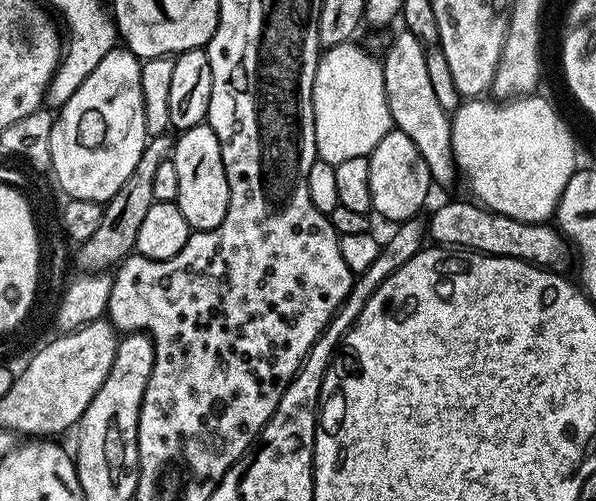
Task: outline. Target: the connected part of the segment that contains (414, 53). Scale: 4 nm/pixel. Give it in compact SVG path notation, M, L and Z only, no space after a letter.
M400 30L393 38L388 53L382 56L382 63L386 82L386 102L390 106L393 125L402 134L406 134L406 138L410 138L414 146L418 146L418 154L426 158L426 166L433 181L437 185L450 183L458 176L452 149L452 122L449 113L444 112L438 103L438 97L430 83L426 71L426 45L414 38L414 34Z

